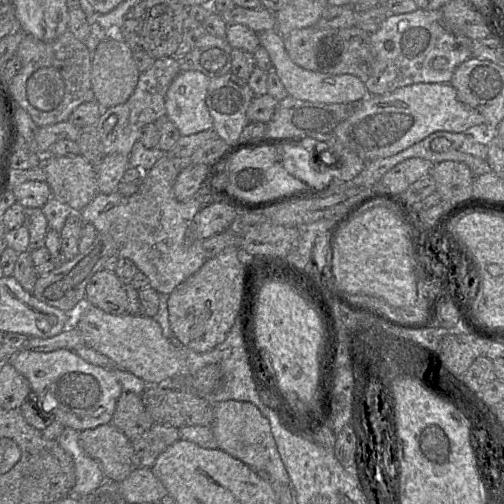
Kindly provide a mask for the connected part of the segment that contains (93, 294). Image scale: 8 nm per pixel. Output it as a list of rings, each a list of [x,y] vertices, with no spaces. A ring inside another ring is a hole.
[[[97,271],[86,286],[86,299],[99,309],[114,315],[128,314],[125,284],[115,272]]]

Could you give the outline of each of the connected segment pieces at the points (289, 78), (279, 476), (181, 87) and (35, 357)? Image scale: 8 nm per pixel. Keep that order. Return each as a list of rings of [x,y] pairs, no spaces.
[[[276,29],[258,35],[261,46],[268,51],[272,65],[289,96],[310,102],[357,104],[368,95],[365,82],[355,75],[312,71],[296,64],[285,48],[284,37]]]
[[[237,400],[214,403],[214,422],[211,428],[219,449],[241,460],[253,470],[267,472],[272,480],[290,484],[271,433],[270,423],[254,404]]]
[[[197,70],[180,71],[166,94],[166,116],[182,135],[211,129],[213,118],[206,104],[210,77]]]
[[[22,349],[13,358],[4,362],[10,362],[28,380],[31,391],[40,400],[40,407],[65,427],[81,432],[111,423],[117,400],[123,392],[120,382],[111,370],[90,364],[75,351],[68,349],[59,349],[52,352]]]

